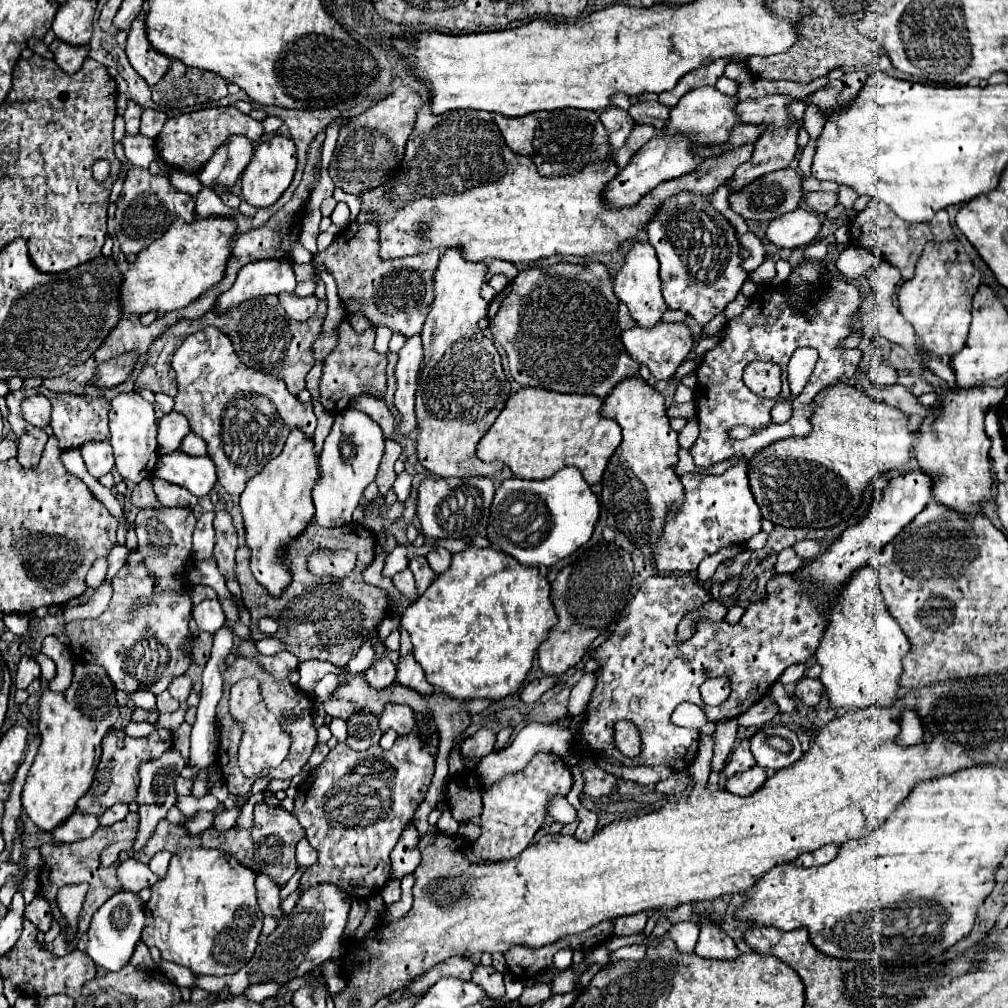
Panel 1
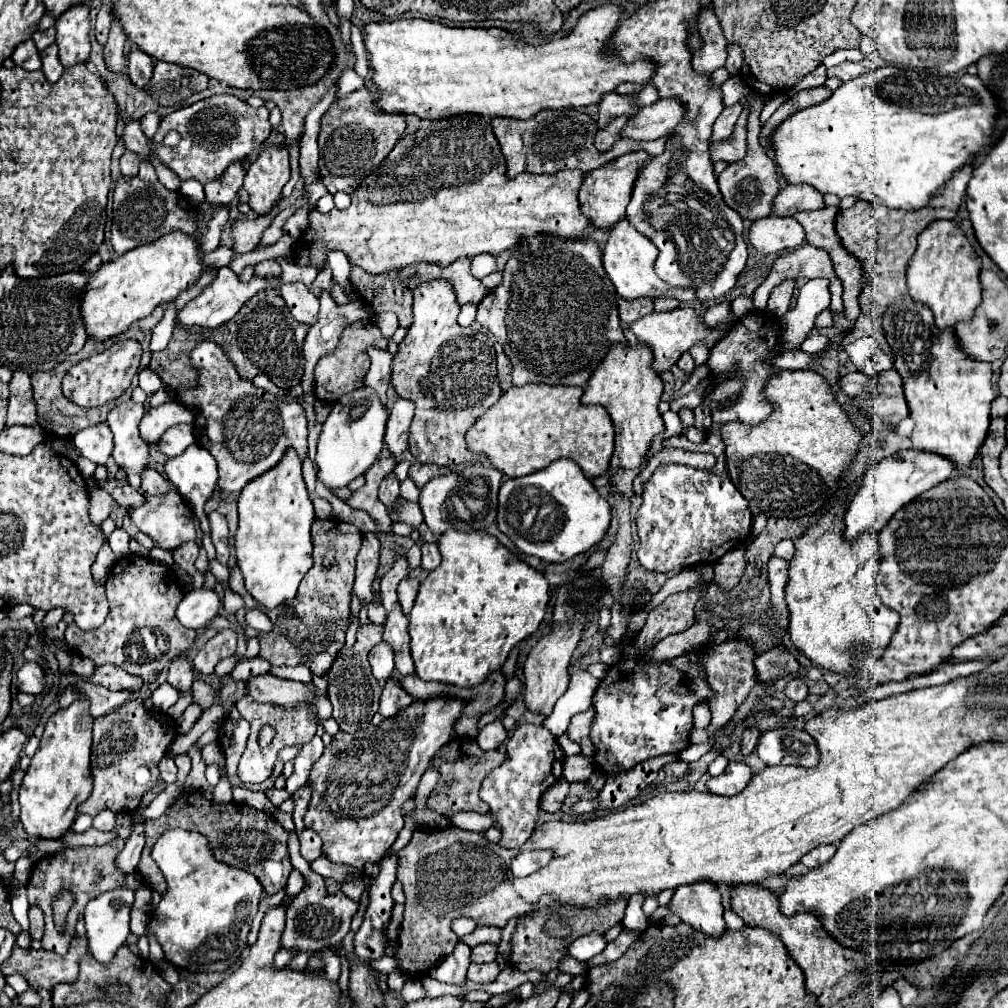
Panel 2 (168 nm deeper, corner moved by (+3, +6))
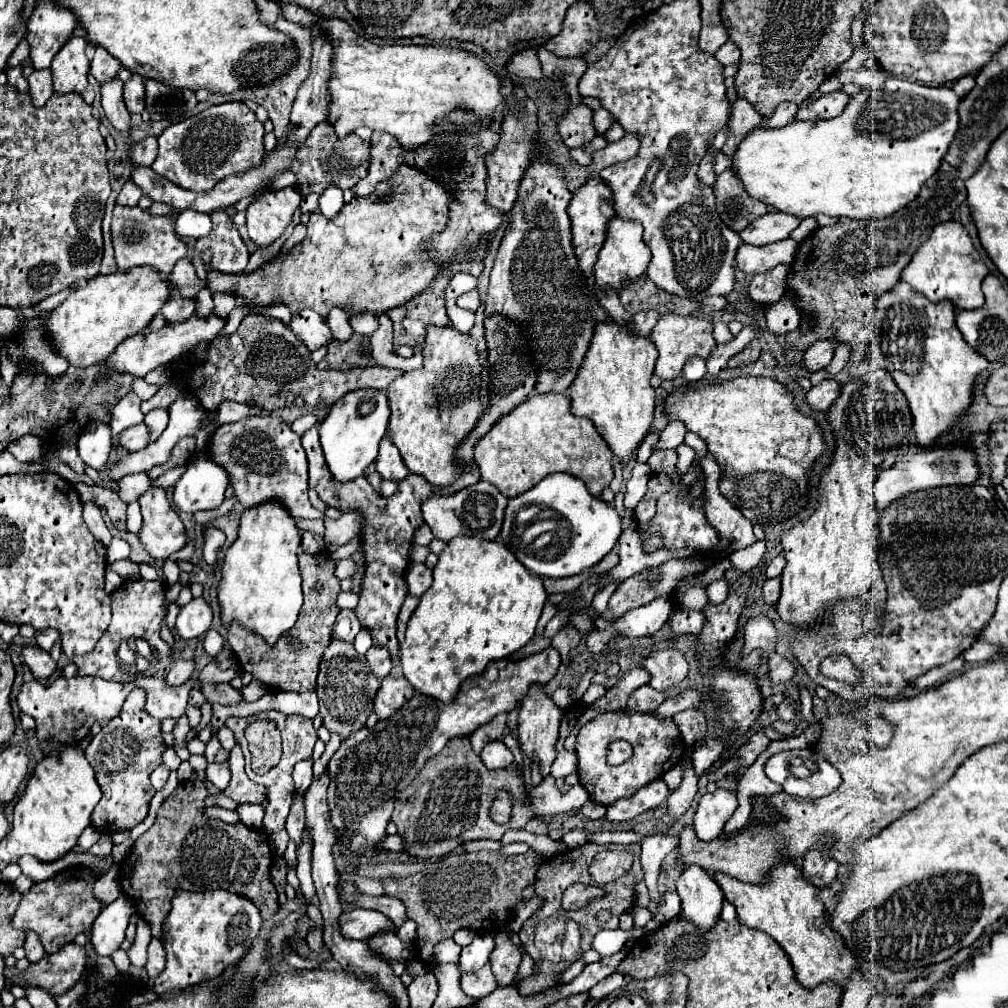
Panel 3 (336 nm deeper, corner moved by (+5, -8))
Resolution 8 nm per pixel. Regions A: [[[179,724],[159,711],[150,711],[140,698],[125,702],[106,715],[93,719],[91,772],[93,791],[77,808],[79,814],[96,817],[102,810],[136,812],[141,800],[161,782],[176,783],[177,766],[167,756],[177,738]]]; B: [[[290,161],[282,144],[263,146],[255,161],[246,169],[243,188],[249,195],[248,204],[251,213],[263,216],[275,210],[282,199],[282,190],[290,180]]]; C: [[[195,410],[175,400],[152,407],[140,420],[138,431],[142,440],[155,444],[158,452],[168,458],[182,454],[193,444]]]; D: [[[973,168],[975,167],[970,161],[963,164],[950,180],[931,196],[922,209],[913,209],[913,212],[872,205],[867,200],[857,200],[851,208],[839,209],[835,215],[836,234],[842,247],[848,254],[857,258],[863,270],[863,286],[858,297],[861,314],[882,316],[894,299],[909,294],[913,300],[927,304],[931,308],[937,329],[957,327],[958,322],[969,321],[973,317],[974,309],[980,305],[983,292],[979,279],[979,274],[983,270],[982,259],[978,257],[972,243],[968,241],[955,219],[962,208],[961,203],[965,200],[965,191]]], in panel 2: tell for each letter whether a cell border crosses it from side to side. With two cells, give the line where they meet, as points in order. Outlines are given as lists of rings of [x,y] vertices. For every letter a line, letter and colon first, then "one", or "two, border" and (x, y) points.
A: two, border (166, 756), (157, 763), (158, 775), (162, 781)
B: one
C: two, border (192, 425), (185, 422), (174, 424), (158, 438), (155, 444)
D: two, border (954, 219), (937, 219), (916, 238), (916, 247), (909, 258), (905, 271), (907, 293)

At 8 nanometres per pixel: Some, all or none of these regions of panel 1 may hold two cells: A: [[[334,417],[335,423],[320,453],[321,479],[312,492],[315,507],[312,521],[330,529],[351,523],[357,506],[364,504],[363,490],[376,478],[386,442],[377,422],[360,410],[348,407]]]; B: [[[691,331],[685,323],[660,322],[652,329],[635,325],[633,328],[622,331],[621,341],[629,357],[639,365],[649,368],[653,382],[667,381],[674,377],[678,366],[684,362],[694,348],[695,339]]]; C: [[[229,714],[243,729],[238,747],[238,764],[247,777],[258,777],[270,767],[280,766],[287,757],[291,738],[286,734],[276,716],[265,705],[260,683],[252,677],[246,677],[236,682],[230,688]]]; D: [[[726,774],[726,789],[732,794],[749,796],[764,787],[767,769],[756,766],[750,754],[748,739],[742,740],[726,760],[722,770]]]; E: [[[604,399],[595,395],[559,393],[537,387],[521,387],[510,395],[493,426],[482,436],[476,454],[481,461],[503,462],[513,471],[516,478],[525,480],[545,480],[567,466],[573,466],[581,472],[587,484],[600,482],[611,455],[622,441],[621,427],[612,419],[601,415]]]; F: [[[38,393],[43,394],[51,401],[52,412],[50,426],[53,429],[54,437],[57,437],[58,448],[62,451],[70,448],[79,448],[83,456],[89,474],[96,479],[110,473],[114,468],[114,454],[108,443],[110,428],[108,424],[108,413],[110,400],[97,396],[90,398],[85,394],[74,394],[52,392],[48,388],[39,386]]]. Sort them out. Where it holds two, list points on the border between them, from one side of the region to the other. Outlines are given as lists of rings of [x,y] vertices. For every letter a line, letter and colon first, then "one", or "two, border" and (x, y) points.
A: one
B: one
C: one
D: two, border (755, 765), (741, 771), (727, 779)
E: one
F: two, border (107, 441), (90, 441), (79, 448)

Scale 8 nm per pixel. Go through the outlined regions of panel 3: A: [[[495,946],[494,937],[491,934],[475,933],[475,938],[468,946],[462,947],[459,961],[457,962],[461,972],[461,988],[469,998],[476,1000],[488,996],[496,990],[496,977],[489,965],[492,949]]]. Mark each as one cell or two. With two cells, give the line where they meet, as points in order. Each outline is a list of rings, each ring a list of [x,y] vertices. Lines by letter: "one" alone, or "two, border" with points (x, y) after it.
A: two, border (487, 964), (476, 970), (461, 974)

